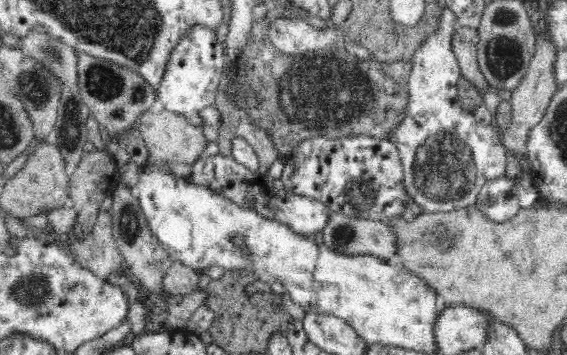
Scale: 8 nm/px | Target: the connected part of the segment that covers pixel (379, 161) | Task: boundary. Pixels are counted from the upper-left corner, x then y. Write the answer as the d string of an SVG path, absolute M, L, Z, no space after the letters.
M310 135L284 156L285 167L278 180L288 192L319 200L331 212L359 219L389 221L402 216L412 198L405 188L405 171L399 155L395 142L385 138Z

